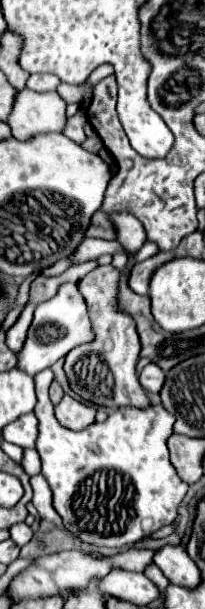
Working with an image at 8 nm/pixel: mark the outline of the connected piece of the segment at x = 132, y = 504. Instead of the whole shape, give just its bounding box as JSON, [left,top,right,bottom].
[34,370,188,548]

